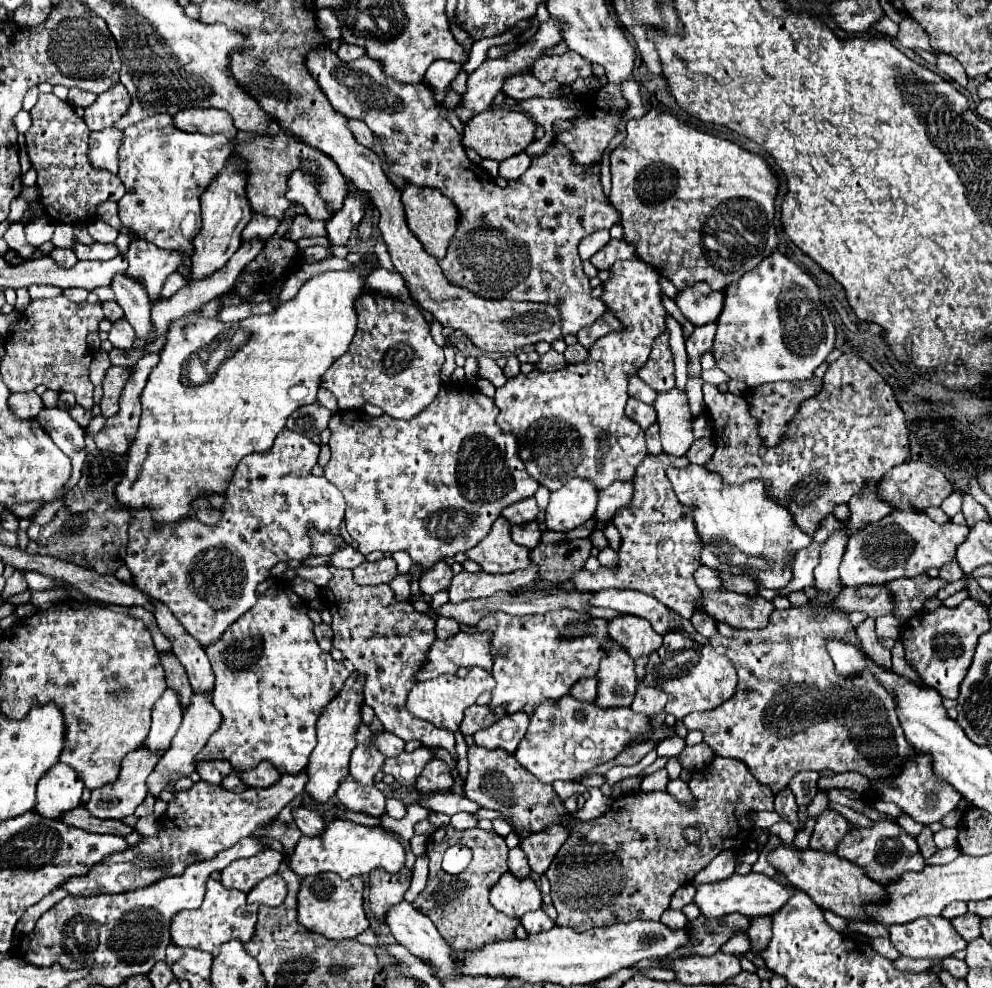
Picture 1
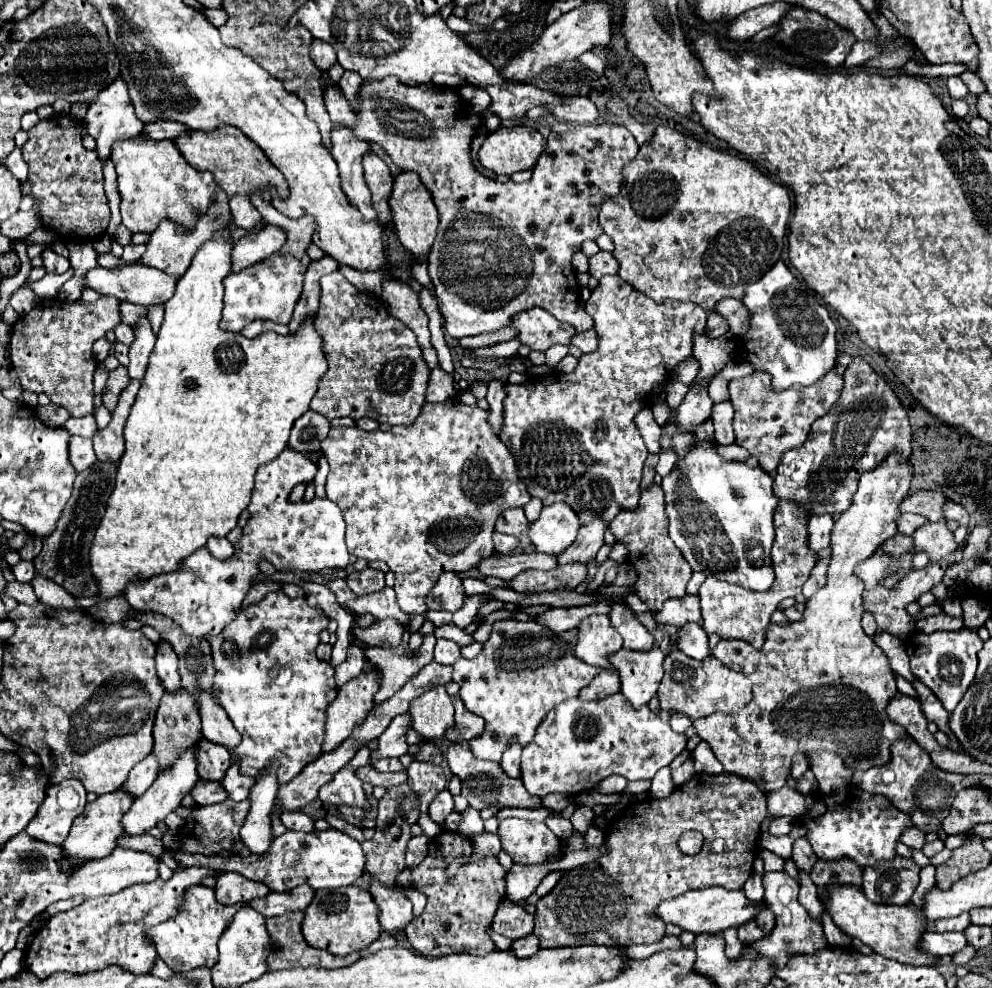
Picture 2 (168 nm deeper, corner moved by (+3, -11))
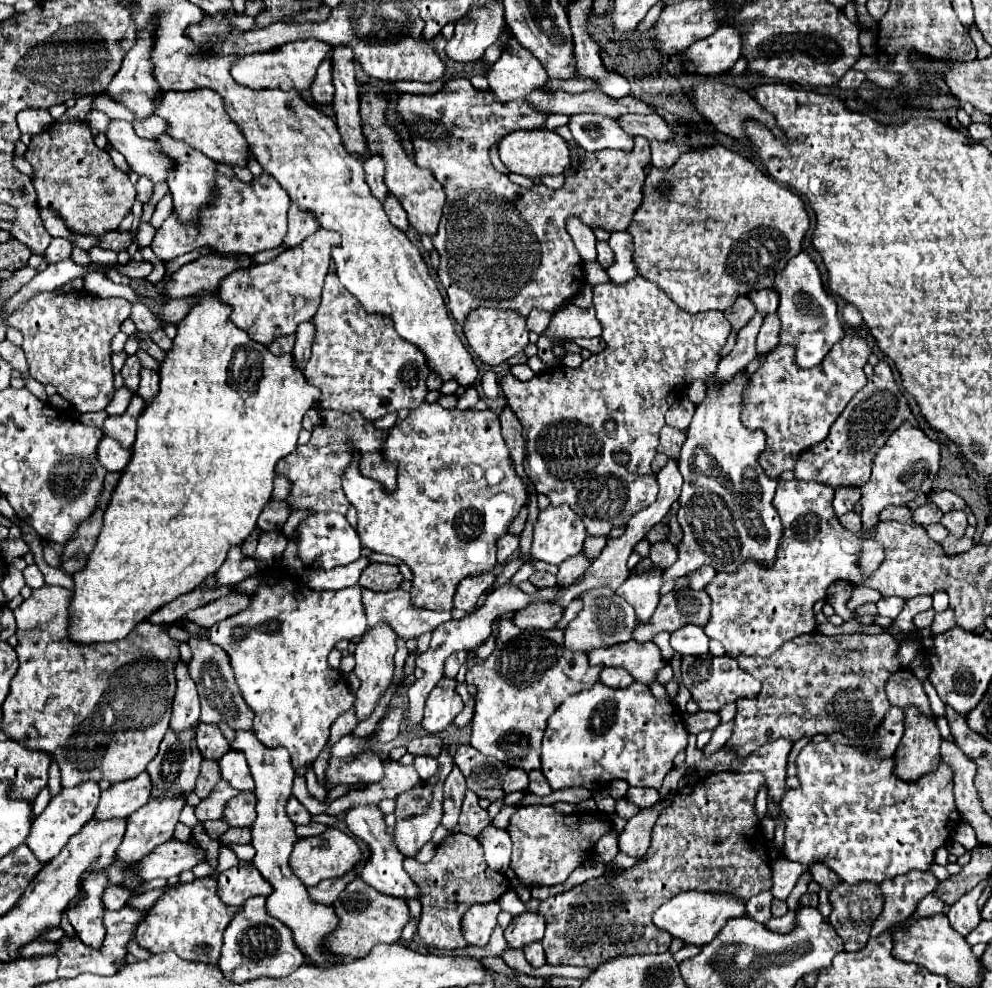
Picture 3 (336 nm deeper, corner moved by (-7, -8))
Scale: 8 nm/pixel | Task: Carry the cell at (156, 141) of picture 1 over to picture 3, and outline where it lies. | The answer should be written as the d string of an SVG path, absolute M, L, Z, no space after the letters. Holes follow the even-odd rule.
M114 119L106 129L106 137L116 151L120 151L128 165L138 173L150 177L154 183L166 181L172 163L160 151L160 145L150 139L140 139L128 121Z

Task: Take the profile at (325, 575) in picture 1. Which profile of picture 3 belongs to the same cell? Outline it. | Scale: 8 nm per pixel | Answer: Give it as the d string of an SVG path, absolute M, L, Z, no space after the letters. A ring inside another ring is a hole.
M362 589L362 601L366 607L368 625L380 621L390 623L390 627L402 639L418 639L422 633L434 631L442 621L450 621L448 611L424 611L410 603L410 595L404 589L394 589L388 593L370 593Z

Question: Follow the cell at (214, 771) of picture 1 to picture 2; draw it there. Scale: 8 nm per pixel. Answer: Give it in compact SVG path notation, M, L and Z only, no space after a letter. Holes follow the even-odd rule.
M208 740L200 742L198 748L198 772L202 780L208 782L220 782L226 774L226 770L230 768L230 752L224 746L212 744Z

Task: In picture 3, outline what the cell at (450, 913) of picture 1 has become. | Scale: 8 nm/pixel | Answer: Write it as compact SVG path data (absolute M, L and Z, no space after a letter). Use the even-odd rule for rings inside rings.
M464 833L448 835L436 849L436 855L428 863L418 863L416 859L404 859L404 869L410 879L420 887L422 919L418 923L418 935L426 945L438 949L458 949L466 947L462 937L460 921L462 915L476 903L490 903L504 895L510 887L506 875L492 871L484 861L482 845Z

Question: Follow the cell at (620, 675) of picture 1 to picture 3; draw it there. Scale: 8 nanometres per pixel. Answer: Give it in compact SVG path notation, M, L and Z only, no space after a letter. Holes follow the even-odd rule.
M608 587L590 589L578 595L584 603L582 611L570 621L568 629L564 631L564 647L572 651L590 651L596 647L610 647L618 643L626 643L632 639L632 631L636 627L636 613L634 607Z

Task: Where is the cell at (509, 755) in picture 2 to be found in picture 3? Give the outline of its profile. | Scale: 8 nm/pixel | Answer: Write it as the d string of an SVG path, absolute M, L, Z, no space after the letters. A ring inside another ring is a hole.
M532 771L532 773L530 773L530 785L528 785L528 791L534 793L534 795L538 795L538 797L546 797L546 795L552 793L552 789L550 789L546 777L544 777L540 771Z

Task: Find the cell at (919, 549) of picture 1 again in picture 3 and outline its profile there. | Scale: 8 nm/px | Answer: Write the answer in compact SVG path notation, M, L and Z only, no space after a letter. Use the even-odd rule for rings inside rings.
M948 511L944 513L942 517L942 525L948 527L950 535L954 537L962 537L966 527L968 527L968 521L966 521L966 511Z

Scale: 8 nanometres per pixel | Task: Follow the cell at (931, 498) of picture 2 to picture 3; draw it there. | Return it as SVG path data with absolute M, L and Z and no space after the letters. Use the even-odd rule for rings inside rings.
M926 503L926 505L918 507L918 509L912 513L912 519L914 519L914 523L926 527L926 525L930 525L930 523L940 523L940 519L942 519L942 511L938 511L936 505Z

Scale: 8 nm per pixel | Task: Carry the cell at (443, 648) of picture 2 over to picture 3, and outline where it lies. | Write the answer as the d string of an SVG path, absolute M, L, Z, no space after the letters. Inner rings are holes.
M462 651L462 653L456 653L454 657L450 657L450 659L446 661L446 665L444 665L444 677L456 679L456 675L458 675L458 669L460 669L460 667L462 667L462 663L466 661L466 657L468 657L468 653L466 653L466 651Z

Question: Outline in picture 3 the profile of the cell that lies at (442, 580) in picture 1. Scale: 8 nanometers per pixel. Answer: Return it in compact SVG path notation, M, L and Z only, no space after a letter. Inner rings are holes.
M480 573L474 577L466 577L458 585L458 593L454 595L454 607L462 611L474 609L478 597L496 581L494 573Z

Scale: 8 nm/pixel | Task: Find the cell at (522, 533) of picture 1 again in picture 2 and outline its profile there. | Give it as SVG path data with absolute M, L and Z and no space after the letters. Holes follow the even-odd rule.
M494 532L492 540L494 540L494 548L496 548L500 554L512 554L512 552L518 548L518 544L520 544L520 540L518 540L516 536L498 534L498 532Z

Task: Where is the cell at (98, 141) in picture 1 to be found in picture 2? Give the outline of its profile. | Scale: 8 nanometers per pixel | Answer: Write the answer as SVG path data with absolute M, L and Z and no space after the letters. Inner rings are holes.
M118 78L116 82L112 82L106 90L102 90L98 94L98 98L90 104L88 108L88 114L84 118L84 126L86 126L86 132L96 140L96 154L100 158L100 162L106 162L110 158L110 152L112 152L112 144L116 140L124 140L124 138L132 138L136 134L140 134L140 130L144 128L144 124L136 118L134 114L134 108L128 100L128 92L126 92L126 86L124 82Z

